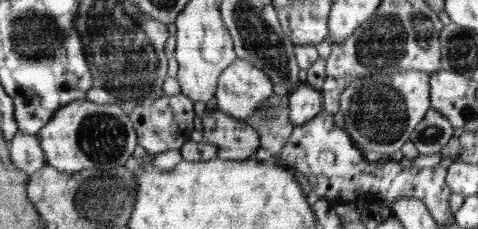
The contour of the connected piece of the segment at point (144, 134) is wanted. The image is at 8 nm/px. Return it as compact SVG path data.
M92 87L85 97L88 101L97 104L120 104L121 108L135 122L136 133L139 133L139 142L147 151L148 155L154 159L157 153L168 151L169 149L178 149L190 140L190 133L194 129L194 102L180 93L173 96L165 96L162 94L156 101L150 105L122 102L101 87Z

